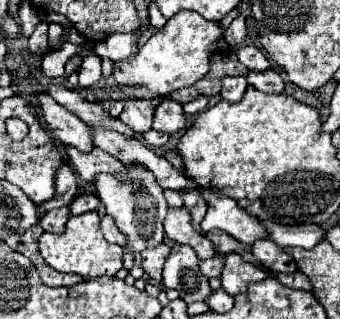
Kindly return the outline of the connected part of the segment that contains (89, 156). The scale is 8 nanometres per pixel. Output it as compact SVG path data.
M95 147L93 153L81 153L77 149L65 149L65 153L67 153L69 163L77 171L77 175L89 185L93 185L99 173L127 175L127 167L119 159L111 157L109 153L103 153L103 149L99 147Z

